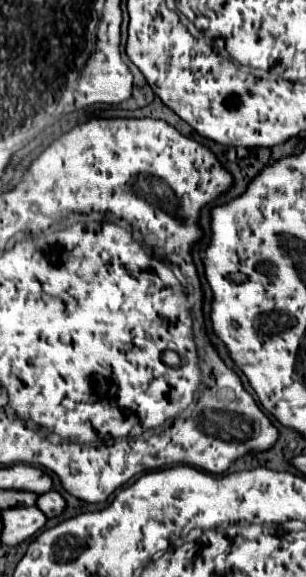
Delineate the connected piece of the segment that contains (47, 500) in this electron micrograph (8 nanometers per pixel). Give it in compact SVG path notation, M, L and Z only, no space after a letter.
M49 491L49 493L45 493L45 495L39 495L37 505L39 505L41 511L45 511L47 517L57 517L57 515L63 513L65 507L67 507L65 499L63 499L57 491Z

